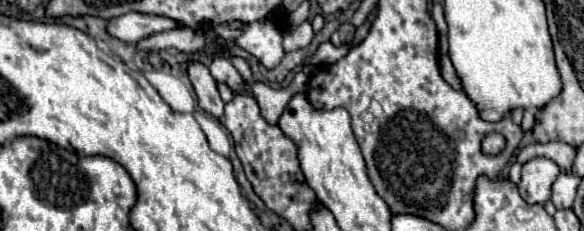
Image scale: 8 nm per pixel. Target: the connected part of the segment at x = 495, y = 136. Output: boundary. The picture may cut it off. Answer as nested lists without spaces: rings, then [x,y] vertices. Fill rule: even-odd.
[[[489,133],[485,135],[481,143],[481,151],[485,155],[499,155],[505,149],[505,137],[501,133]]]

